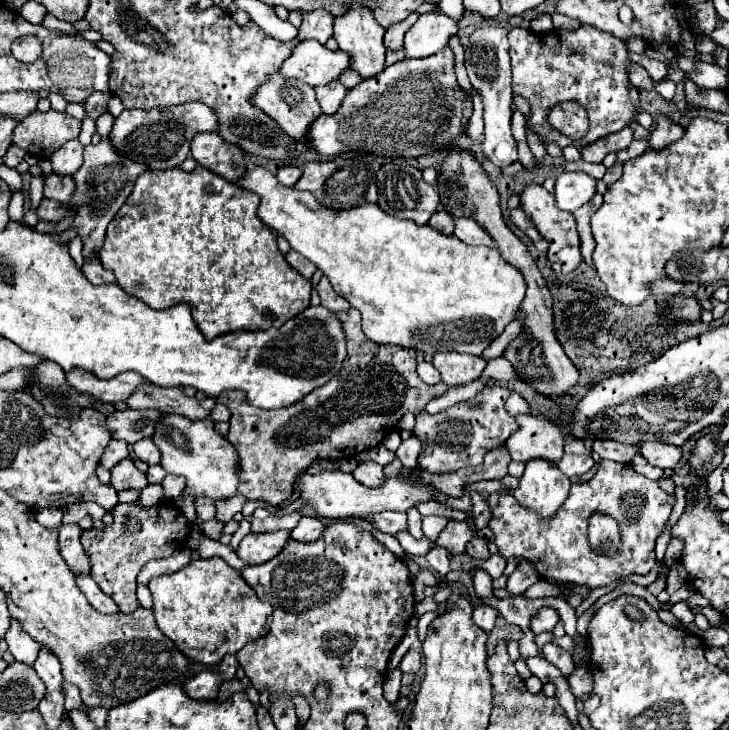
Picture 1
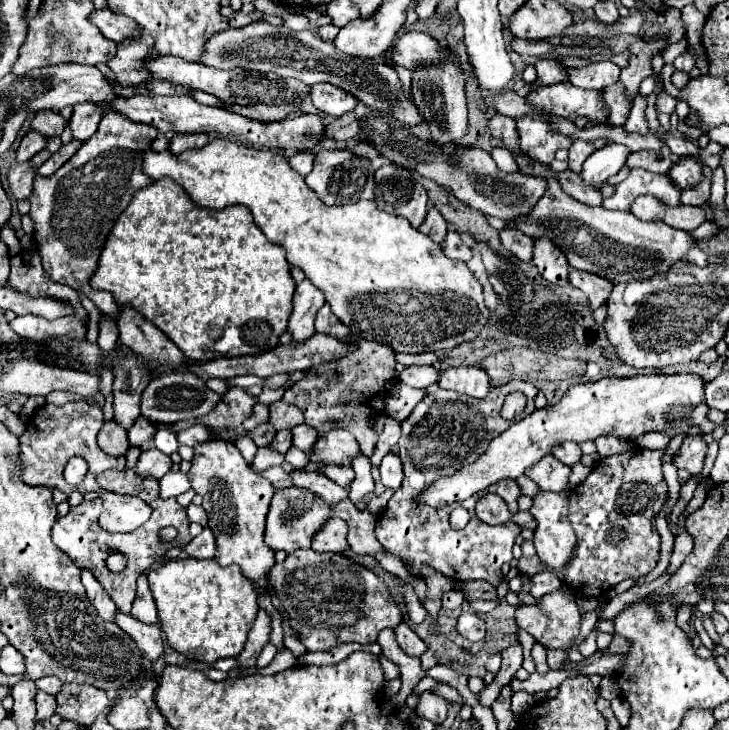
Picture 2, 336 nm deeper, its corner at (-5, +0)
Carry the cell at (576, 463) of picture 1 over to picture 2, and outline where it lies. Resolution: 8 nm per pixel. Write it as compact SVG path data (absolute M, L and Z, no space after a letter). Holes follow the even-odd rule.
M562 441L562 443L556 443L556 445L552 447L552 455L554 455L558 461L562 461L564 465L574 465L574 463L580 461L582 451L580 451L578 443Z

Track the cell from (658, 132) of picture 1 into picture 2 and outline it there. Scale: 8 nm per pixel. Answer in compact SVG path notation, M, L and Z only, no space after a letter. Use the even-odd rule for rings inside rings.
M684 157L674 163L674 167L670 169L670 177L680 189L688 189L688 187L696 187L702 181L704 173L702 167L692 157Z

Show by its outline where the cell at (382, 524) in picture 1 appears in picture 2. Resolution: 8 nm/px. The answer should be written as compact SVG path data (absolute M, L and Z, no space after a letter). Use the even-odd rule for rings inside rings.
M294 469L290 473L292 485L294 487L306 487L310 491L314 491L316 495L320 495L324 501L330 501L332 505L346 499L348 491L340 485L336 485L334 481L330 481L326 475L318 473L318 471L304 471L304 469Z

